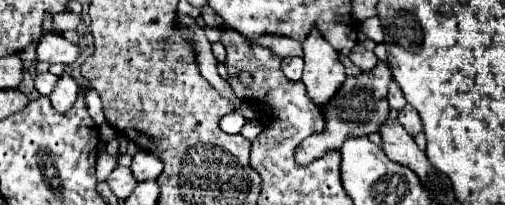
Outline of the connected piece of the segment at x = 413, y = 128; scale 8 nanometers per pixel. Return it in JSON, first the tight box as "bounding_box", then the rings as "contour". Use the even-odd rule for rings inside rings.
{"bounding_box":[399,105,423,137],"contour":[[[407,105],[407,109],[399,111],[399,123],[403,123],[403,127],[407,129],[407,133],[413,135],[413,137],[423,131],[421,117],[419,117],[419,113],[411,105]]]}

